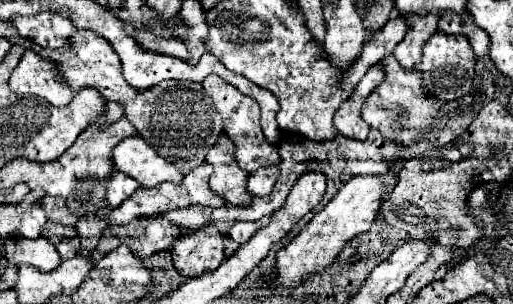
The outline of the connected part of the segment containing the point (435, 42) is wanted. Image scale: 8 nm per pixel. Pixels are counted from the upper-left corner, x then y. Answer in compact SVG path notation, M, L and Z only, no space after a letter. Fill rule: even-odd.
M437 32L429 38L427 46L423 48L423 58L417 64L417 70L423 76L423 82L431 94L439 100L455 100L471 92L473 74L475 74L475 52L465 36Z

